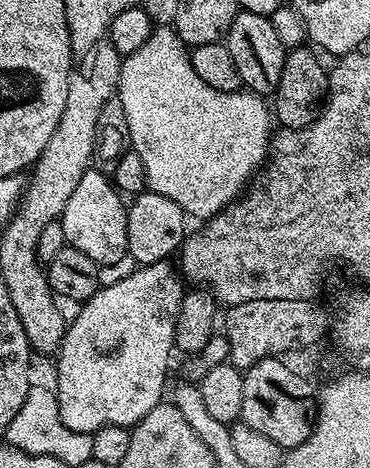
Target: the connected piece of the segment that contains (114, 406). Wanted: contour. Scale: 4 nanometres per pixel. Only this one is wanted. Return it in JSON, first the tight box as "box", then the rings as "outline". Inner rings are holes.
{"box":[54,261,186,434],"outline":[[[159,261],[153,265],[141,265],[133,268],[133,273],[128,273],[125,277],[120,277],[117,281],[105,284],[90,300],[83,302],[79,306],[80,314],[76,318],[71,318],[70,324],[64,331],[64,342],[60,344],[56,361],[56,383],[54,382],[54,390],[56,393],[58,407],[61,408],[62,423],[72,431],[86,432],[92,434],[107,425],[126,425],[134,426],[150,412],[154,406],[161,404],[163,395],[166,393],[166,385],[164,389],[164,380],[168,377],[168,360],[174,354],[174,327],[178,319],[178,307],[182,303],[186,289],[182,284],[181,278],[178,276],[175,268],[171,269],[168,261]]]}

